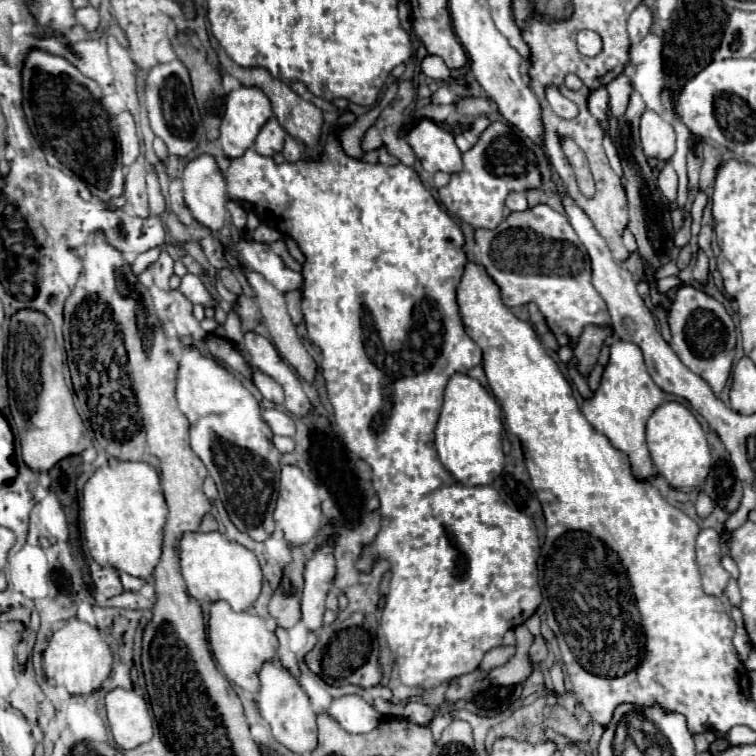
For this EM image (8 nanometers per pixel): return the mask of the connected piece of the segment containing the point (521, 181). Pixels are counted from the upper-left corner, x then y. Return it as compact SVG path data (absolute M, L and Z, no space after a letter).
M491 123L479 137L475 147L463 153L463 171L453 173L449 185L439 189L439 199L449 213L461 221L483 229L495 229L505 217L505 197L511 191L541 187L541 175L535 155L525 147L521 137L507 123Z

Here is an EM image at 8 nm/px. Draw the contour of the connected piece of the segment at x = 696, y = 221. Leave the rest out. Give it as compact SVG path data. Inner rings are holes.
M699 191L697 197L695 197L695 201L693 201L693 205L691 205L691 209L689 209L689 215L691 215L691 219L693 219L693 223L691 223L691 233L693 233L693 235L699 233L701 213L703 213L705 205L707 205L707 195L705 195L703 191Z

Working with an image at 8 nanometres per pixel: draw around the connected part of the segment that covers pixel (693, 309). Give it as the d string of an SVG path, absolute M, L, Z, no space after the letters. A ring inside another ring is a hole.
M681 285L671 299L667 319L671 327L671 349L695 375L703 377L709 383L715 395L719 395L729 379L735 355L735 325L725 307L717 299L707 295L701 287Z

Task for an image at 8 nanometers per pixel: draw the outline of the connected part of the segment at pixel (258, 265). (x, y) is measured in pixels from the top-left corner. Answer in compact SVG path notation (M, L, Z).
M241 239L239 243L235 243L235 251L239 253L239 257L243 259L243 263L247 267L261 273L275 289L279 289L283 293L301 289L301 285L303 285L301 273L289 269L281 261L281 257L275 255L265 243L255 243L255 241L243 241Z

